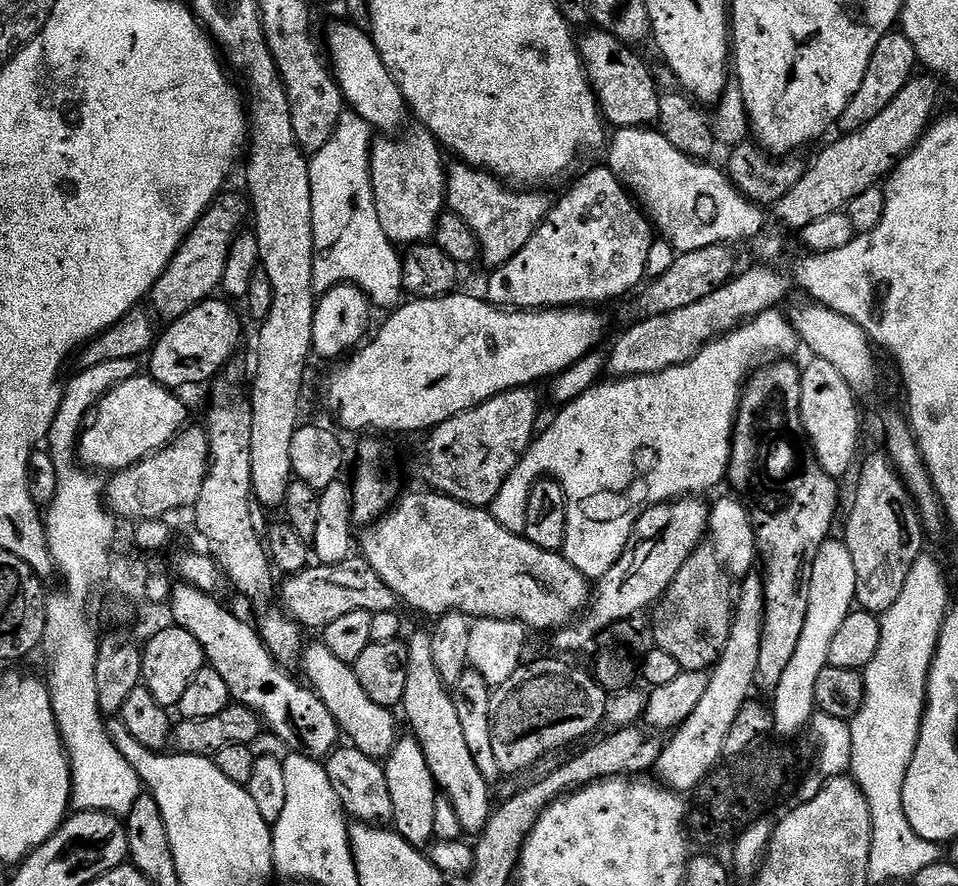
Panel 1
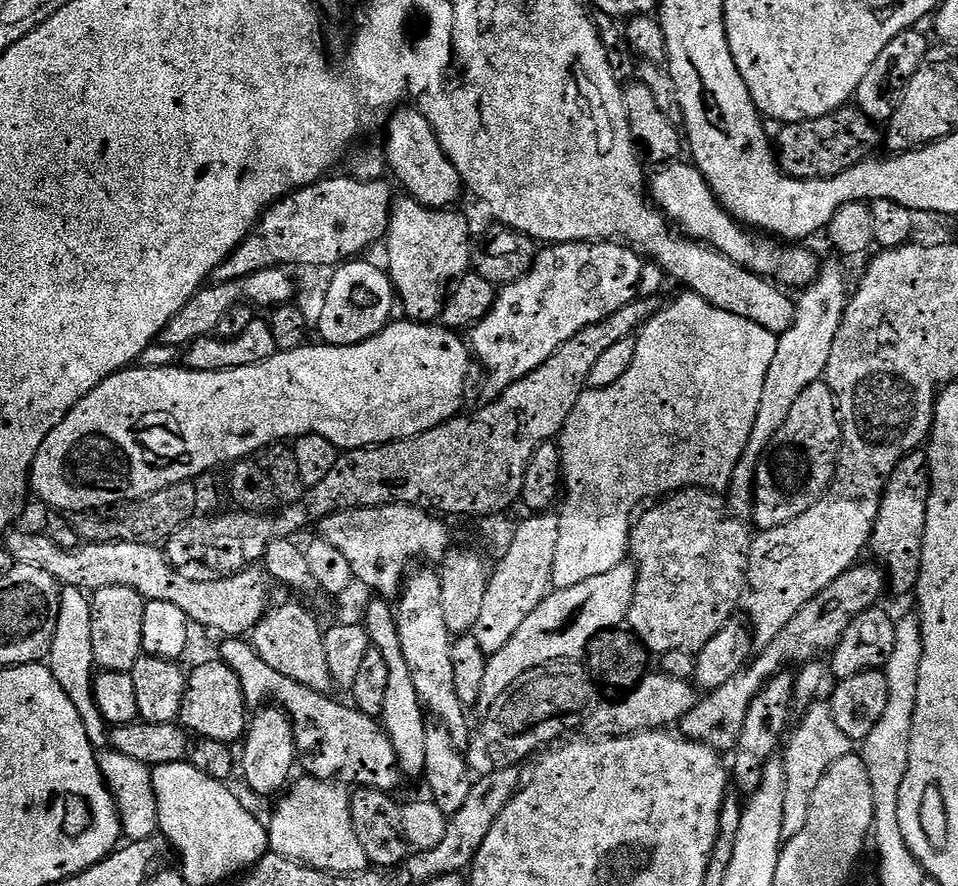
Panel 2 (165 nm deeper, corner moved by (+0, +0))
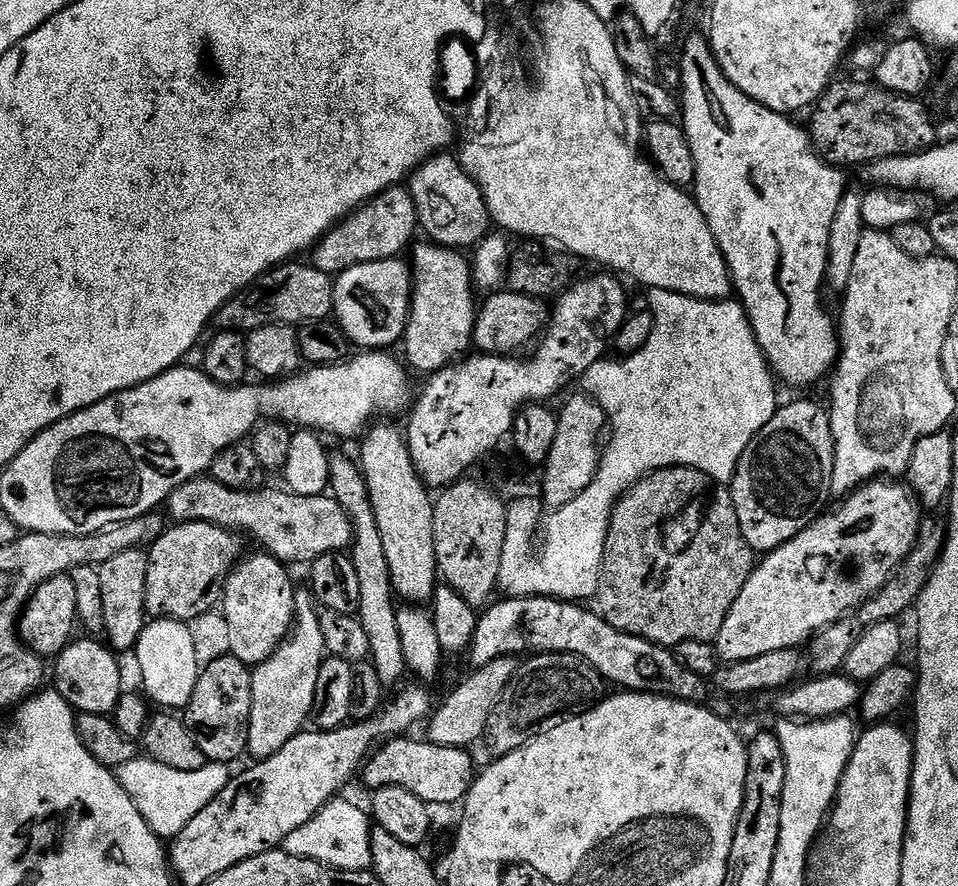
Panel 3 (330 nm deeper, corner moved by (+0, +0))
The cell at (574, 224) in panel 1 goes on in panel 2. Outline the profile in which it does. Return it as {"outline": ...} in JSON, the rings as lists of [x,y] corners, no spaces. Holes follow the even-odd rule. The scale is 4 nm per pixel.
{"outline":[[[578,240],[565,244],[549,244],[541,247],[536,253],[536,260],[532,268],[526,274],[514,282],[503,285],[497,291],[496,300],[492,303],[492,309],[471,329],[470,351],[484,367],[484,392],[485,397],[495,398],[502,395],[518,378],[526,378],[562,342],[570,342],[578,330],[586,330],[586,326],[602,322],[614,314],[614,310],[622,310],[630,301],[637,299],[636,287],[640,284],[640,275],[644,272],[645,261],[637,249],[624,242],[611,240]]]}

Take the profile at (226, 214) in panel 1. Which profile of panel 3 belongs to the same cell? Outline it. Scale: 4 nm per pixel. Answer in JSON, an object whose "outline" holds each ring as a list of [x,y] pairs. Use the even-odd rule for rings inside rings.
{"outline":[[[407,187],[387,188],[385,192],[344,217],[336,227],[331,228],[319,240],[316,247],[311,249],[310,263],[312,267],[335,278],[346,270],[362,266],[366,262],[397,259],[401,254],[407,253],[410,245],[417,239],[415,236],[416,232],[418,236],[419,223],[414,198]]]}

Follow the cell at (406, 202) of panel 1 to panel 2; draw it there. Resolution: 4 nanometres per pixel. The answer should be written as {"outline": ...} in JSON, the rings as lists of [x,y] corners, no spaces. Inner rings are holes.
{"outline":[[[400,194],[392,201],[392,217],[388,223],[388,264],[386,271],[392,279],[392,287],[398,297],[398,304],[404,307],[403,315],[409,320],[436,322],[441,319],[448,289],[469,271],[472,262],[473,245],[468,245],[468,220],[457,210],[427,208],[413,196]]]}

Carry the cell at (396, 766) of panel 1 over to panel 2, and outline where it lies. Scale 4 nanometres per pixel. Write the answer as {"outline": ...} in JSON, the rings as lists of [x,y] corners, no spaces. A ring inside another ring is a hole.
{"outline":[[[372,598],[368,609],[364,612],[362,623],[368,632],[372,647],[382,654],[386,662],[386,699],[382,702],[382,714],[378,718],[384,726],[384,733],[390,738],[390,746],[394,746],[394,754],[398,758],[401,777],[423,777],[426,766],[426,730],[429,721],[426,709],[420,703],[418,690],[414,690],[414,678],[410,675],[410,666],[406,666],[406,654],[402,654],[402,642],[398,639],[396,625],[396,609],[383,598]]]}

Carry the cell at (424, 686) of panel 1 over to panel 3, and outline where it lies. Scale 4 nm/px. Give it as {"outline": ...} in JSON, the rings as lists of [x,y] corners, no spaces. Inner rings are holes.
{"outline":[[[377,423],[363,433],[359,441],[358,463],[370,494],[370,506],[374,506],[374,518],[378,518],[382,547],[386,549],[386,558],[390,562],[393,593],[409,605],[424,606],[431,601],[438,586],[432,509],[434,500],[416,473],[405,433],[388,424],[391,423]]]}

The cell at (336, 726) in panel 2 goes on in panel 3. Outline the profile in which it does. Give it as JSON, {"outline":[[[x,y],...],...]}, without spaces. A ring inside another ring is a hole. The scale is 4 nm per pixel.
{"outline":[[[393,738],[383,741],[369,755],[362,765],[362,777],[368,790],[398,786],[402,790],[410,790],[414,798],[418,798],[429,806],[435,804],[459,805],[472,788],[472,782],[478,768],[472,765],[472,752],[463,748],[438,746],[427,739],[408,740],[412,738]]]}

